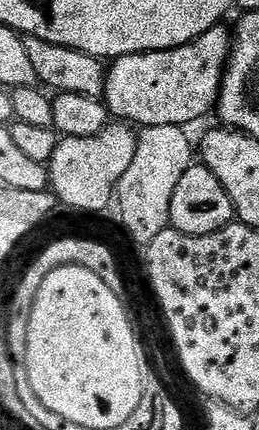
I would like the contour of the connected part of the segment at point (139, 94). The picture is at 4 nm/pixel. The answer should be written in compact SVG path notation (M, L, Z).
M222 24L214 26L204 36L192 40L189 46L181 46L171 50L153 50L143 54L123 54L115 57L108 66L104 95L104 101L111 117L140 128L168 125L184 128L209 111L211 113L218 105L218 94L222 90L222 78L226 75L226 63L230 60L232 49L231 31L225 30L224 27L225 25Z

